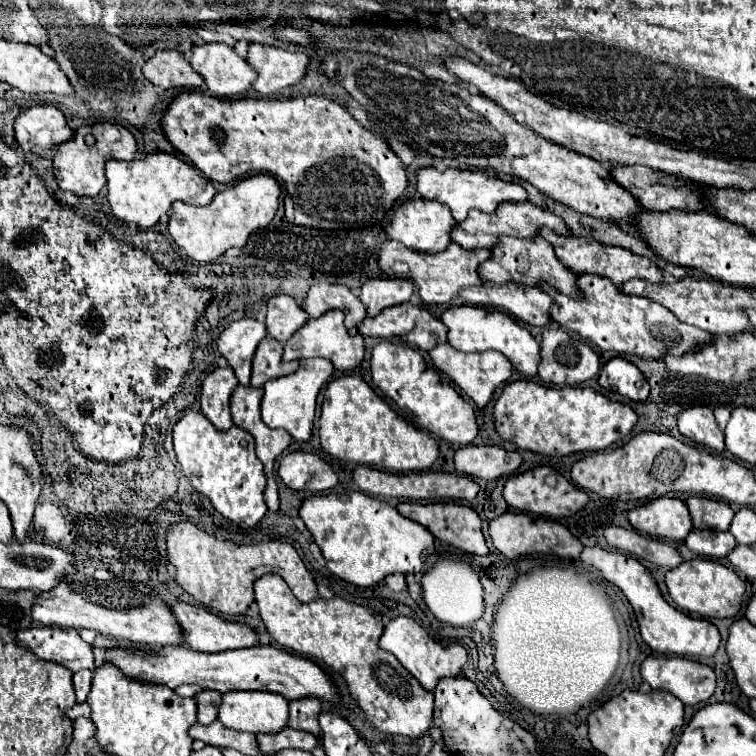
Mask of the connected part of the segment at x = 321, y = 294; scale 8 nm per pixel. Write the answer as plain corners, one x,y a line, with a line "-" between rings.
317,282
309,288
303,310
311,318
319,318
323,312
329,312
329,310
341,310
345,314
347,328
357,326
367,316
365,306
347,286
327,284
327,282

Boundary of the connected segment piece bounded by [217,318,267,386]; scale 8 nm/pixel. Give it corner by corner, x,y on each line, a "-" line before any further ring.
243,318
225,328
217,340
221,356
229,362
239,378
241,386
249,386
251,378
251,360
259,342
267,336
267,328
263,322
253,318

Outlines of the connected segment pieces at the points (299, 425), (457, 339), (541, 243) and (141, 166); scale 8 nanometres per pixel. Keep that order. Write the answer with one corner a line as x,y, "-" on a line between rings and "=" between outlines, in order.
307,358
299,360
299,370
283,376
269,380
263,386
263,400
261,400
261,416
263,422
269,428
283,428
287,430
297,442
305,442
311,436
313,428
313,418
315,418
315,406
317,406
317,394
319,388
333,376
333,364
325,358
=
455,306
445,310
441,316
443,324
449,328
447,332
447,342
461,350
461,352
485,352
485,350
497,350
503,352
513,368
521,372
523,376
535,376
537,374
537,364
539,364
539,344
537,340
521,328
515,320
505,316
503,312
497,310
485,310
485,308
475,308
475,306
=
501,236
501,244
497,244
493,248
491,258
485,264
481,264
481,276
493,284
513,282
517,286
535,286
535,288
549,284
551,288
557,288
561,294
581,296
581,290
577,288
577,274
571,272
561,260
557,260
553,246
541,236
533,238
533,240
519,240
513,236
=
147,154
133,162
109,160
107,188
107,198
115,218
127,224
137,224
141,228
155,226
163,214
169,214
171,204
177,200
193,206
207,206
217,194
209,178
201,176
197,168
173,154

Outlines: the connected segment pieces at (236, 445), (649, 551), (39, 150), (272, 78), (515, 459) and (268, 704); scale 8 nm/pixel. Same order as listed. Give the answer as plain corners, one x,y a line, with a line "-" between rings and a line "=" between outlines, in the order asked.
189,410
173,428
173,448
183,474
191,480
197,492
211,500
221,516
243,528
255,526
265,516
265,474
261,460
255,456
255,440
249,432
237,426
221,432
213,428
201,412
=
609,526
605,530
605,540
609,542
609,546
613,546
621,552
627,552
627,554
641,558
641,560
649,560
649,562
663,566
663,568
675,568
683,562
681,554
673,546
669,546
661,540
641,536
635,530
=
33,106
23,110
15,120
15,138
23,150
51,158
57,144
71,140
75,132
67,126
65,116
55,106
=
251,44
247,62
257,70
259,78
253,88
261,96
277,94
281,88
301,82
307,76
309,56
303,52
289,52
281,48
=
463,446
455,452
453,460
459,474
483,480
509,476
521,466
517,452
507,452
499,446
=
227,692
219,708
219,720
239,732
277,734
287,728
289,700
273,692

